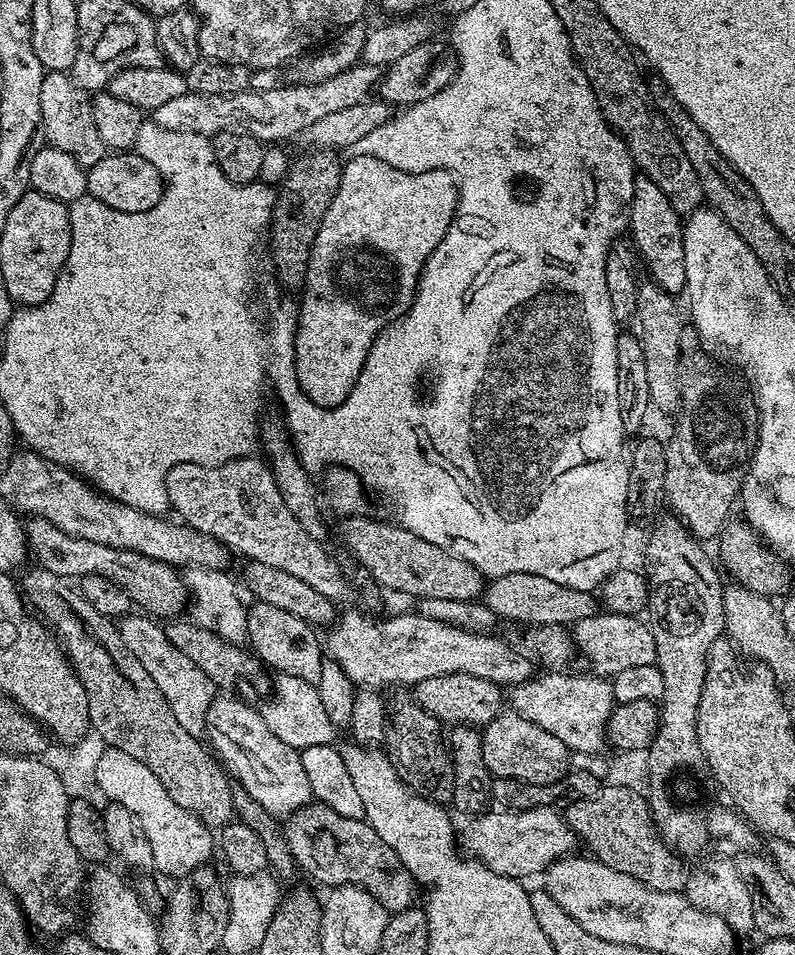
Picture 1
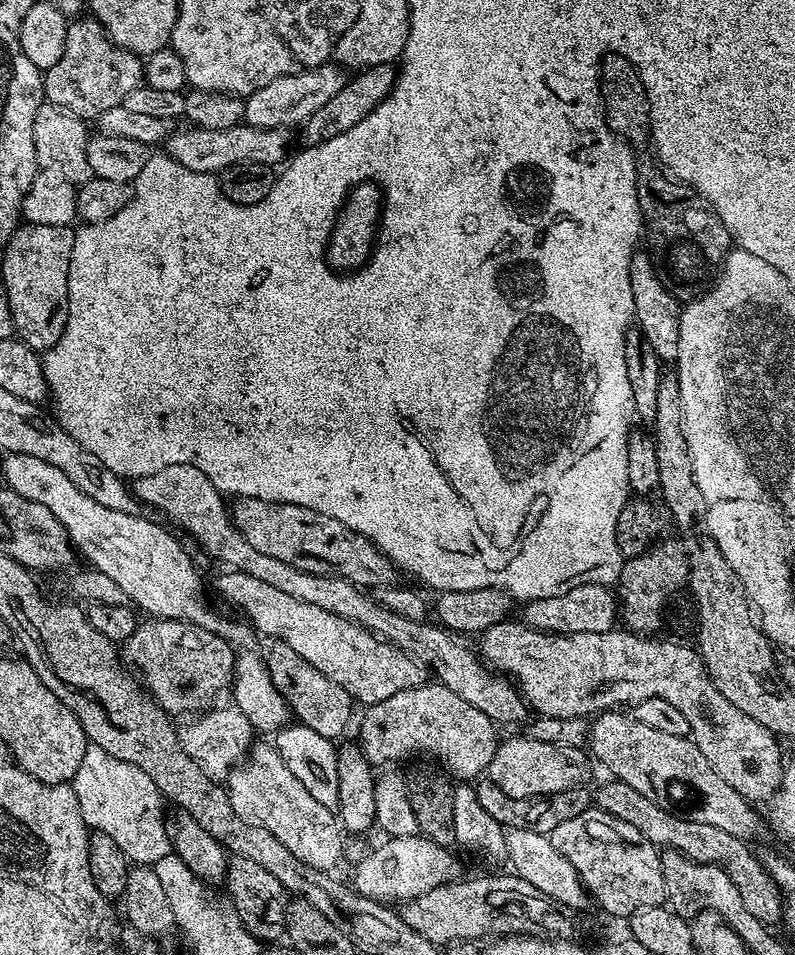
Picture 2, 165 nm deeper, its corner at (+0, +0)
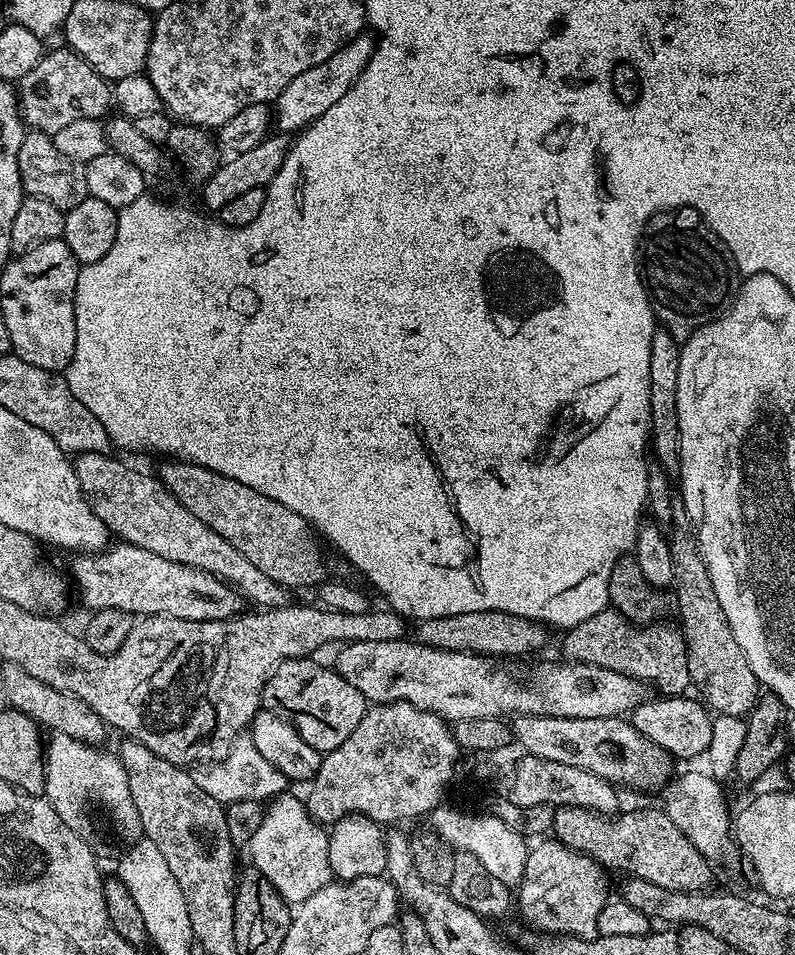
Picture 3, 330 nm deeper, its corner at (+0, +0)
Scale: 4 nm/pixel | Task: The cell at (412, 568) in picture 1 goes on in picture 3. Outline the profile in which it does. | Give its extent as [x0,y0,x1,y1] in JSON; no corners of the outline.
[158,458,325,590]

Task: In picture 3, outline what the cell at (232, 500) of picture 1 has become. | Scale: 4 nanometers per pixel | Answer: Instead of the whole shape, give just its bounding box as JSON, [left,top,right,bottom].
[75,452,289,609]

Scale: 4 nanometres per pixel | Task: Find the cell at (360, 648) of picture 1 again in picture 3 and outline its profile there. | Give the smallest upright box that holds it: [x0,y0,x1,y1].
[70,544,246,622]

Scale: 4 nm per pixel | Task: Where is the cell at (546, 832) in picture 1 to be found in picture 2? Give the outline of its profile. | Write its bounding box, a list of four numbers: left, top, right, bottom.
[350,836,460,902]

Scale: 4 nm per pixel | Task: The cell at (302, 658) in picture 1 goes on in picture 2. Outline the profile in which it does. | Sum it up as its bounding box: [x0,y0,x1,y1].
[267,640,354,741]

